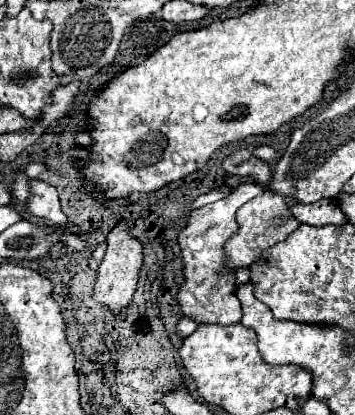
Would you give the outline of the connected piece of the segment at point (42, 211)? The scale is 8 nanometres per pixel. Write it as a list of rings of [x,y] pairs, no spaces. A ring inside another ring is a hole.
[[[29,180],[29,202],[27,210],[37,218],[47,218],[55,226],[65,226],[67,216],[59,206],[59,196],[53,186],[43,180]]]

